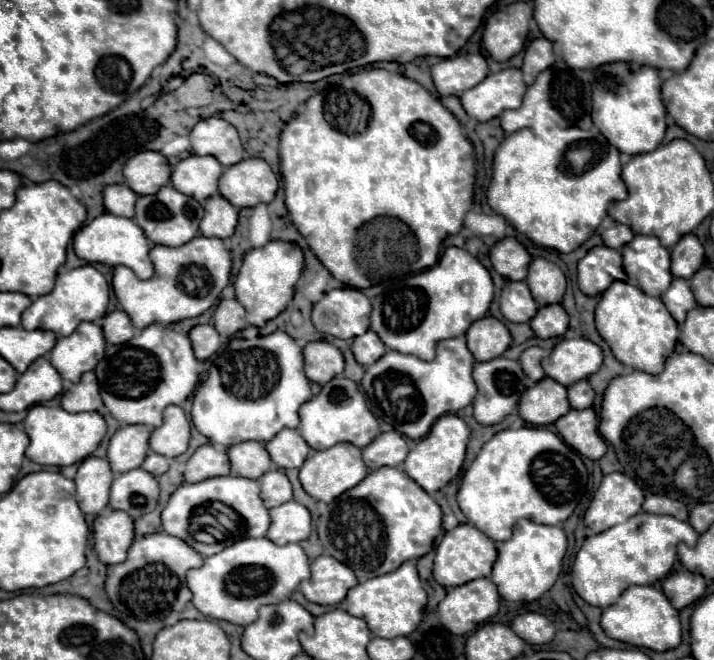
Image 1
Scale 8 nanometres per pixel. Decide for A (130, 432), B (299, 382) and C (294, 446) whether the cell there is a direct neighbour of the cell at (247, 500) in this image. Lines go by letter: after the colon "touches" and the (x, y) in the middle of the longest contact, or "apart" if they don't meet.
A: apart
B: apart
C: apart

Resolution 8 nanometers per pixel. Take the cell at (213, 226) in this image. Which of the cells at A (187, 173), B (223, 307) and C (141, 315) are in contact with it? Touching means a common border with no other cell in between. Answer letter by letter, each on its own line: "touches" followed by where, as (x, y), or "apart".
A: touches (208, 196)
B: apart
C: touches (212, 236)

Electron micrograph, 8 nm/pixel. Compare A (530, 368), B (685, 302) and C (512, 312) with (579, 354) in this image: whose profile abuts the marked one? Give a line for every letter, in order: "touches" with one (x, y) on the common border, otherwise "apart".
A: touches (542, 366)
B: apart
C: apart

